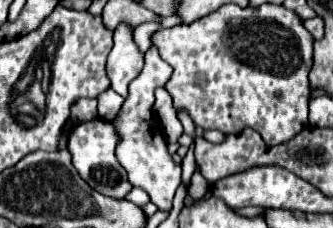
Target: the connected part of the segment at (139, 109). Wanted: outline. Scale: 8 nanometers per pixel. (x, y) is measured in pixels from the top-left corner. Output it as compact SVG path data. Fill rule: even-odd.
M154 45L146 51L144 59L146 59L144 69L130 83L128 97L122 103L116 119L112 119L110 123L114 125L114 129L118 129L120 141L116 147L116 157L128 173L128 181L136 187L142 187L150 195L150 201L156 203L158 209L168 211L168 209L172 209L174 193L180 187L180 173L182 171L180 171L180 165L176 165L166 151L166 139L162 135L162 129L158 127L158 121L154 119L152 107L154 107L154 91L158 87L166 85L172 69L166 61L162 61L162 57Z

